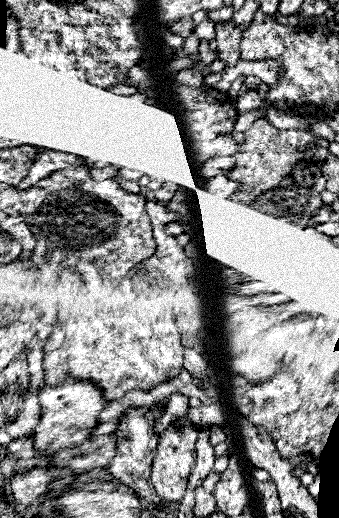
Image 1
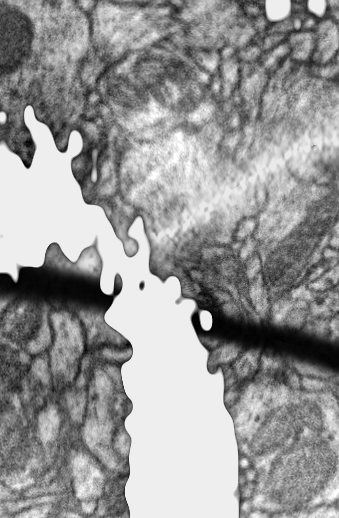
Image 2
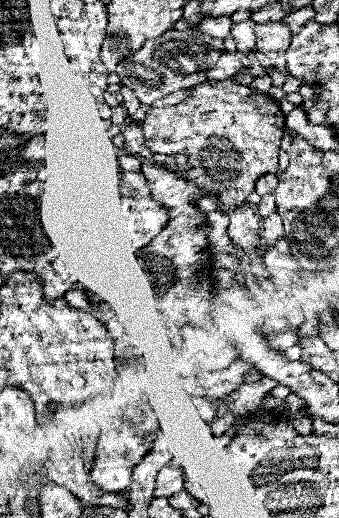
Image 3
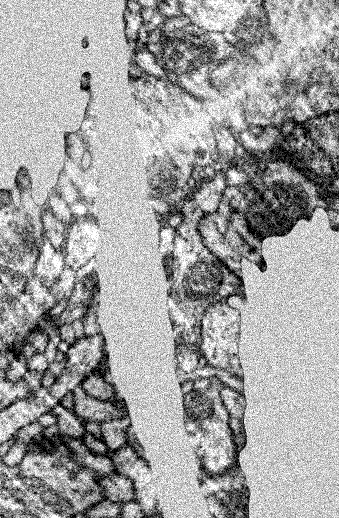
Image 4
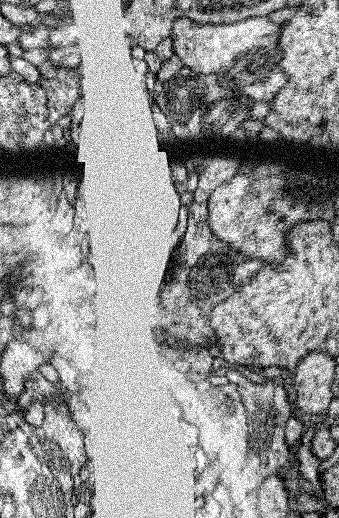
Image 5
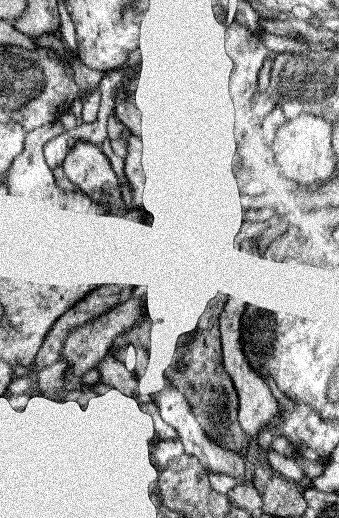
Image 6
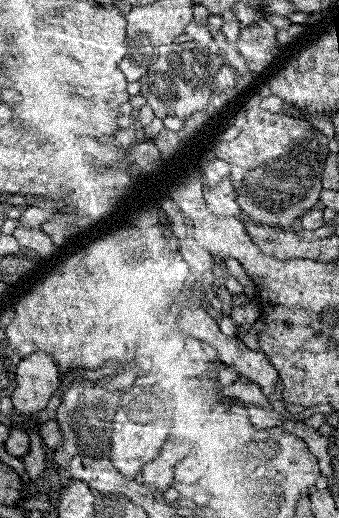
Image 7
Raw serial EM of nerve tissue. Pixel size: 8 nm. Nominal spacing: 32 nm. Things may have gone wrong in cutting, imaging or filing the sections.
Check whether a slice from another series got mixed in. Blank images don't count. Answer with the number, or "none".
6

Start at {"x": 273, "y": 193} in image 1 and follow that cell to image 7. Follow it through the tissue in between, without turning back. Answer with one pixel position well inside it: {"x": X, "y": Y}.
{"x": 278, "y": 163}

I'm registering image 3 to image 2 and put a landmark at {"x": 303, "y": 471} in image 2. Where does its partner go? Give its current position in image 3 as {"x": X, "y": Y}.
{"x": 293, "y": 508}

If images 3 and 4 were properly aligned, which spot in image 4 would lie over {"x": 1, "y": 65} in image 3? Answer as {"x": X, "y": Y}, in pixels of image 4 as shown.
{"x": 337, "y": 54}

